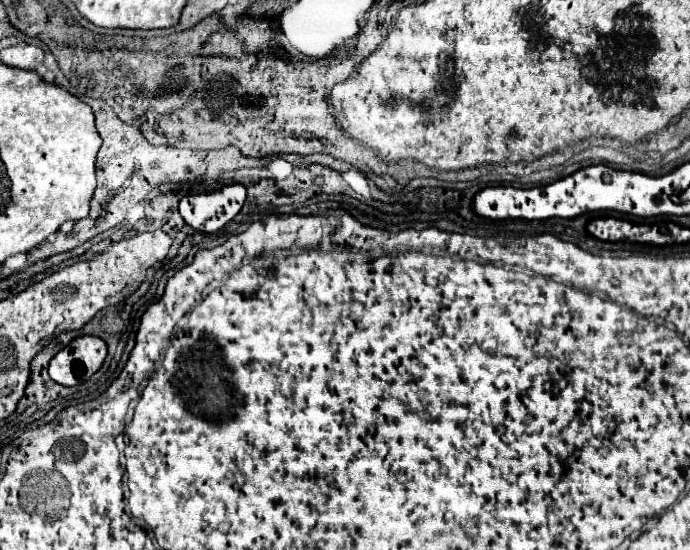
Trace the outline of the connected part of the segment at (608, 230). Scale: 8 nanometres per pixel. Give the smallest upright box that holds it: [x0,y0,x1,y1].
[587,218,629,241]

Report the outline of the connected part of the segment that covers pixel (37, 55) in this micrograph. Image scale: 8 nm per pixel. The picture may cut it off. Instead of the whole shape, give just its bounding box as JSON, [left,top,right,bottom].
[1,43,45,71]

